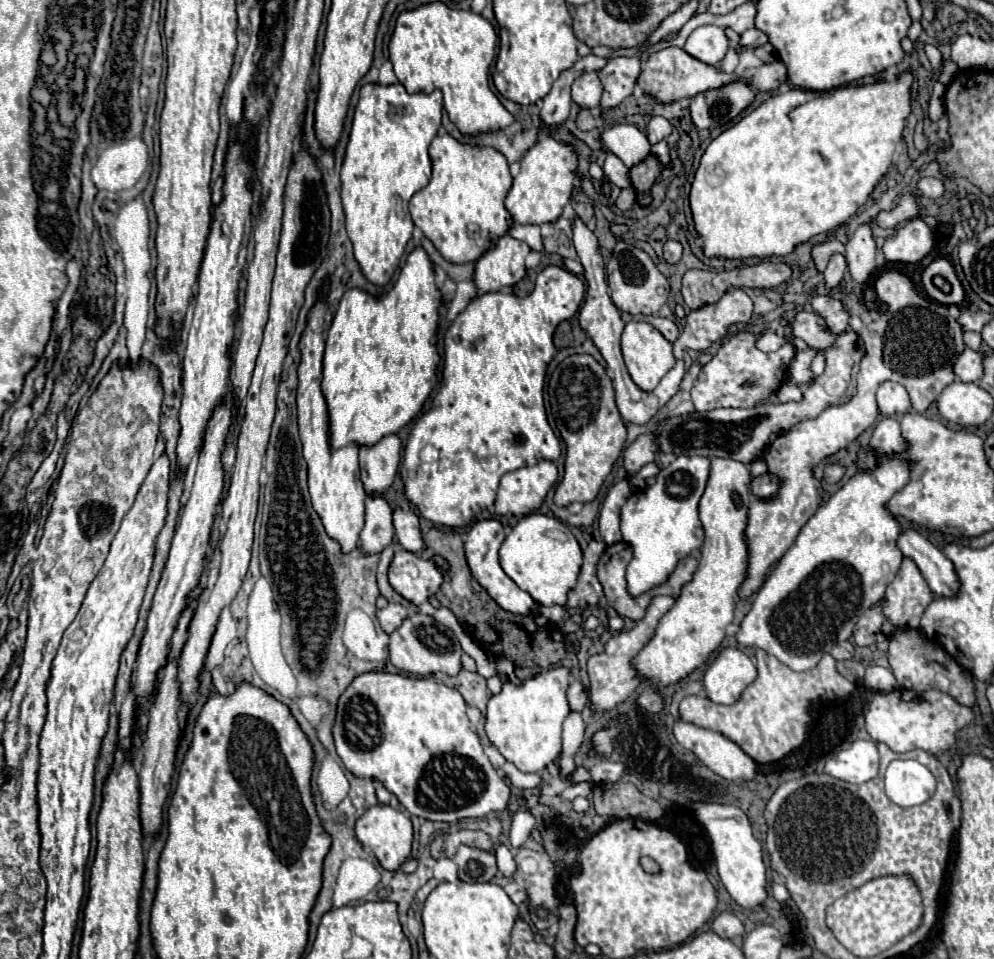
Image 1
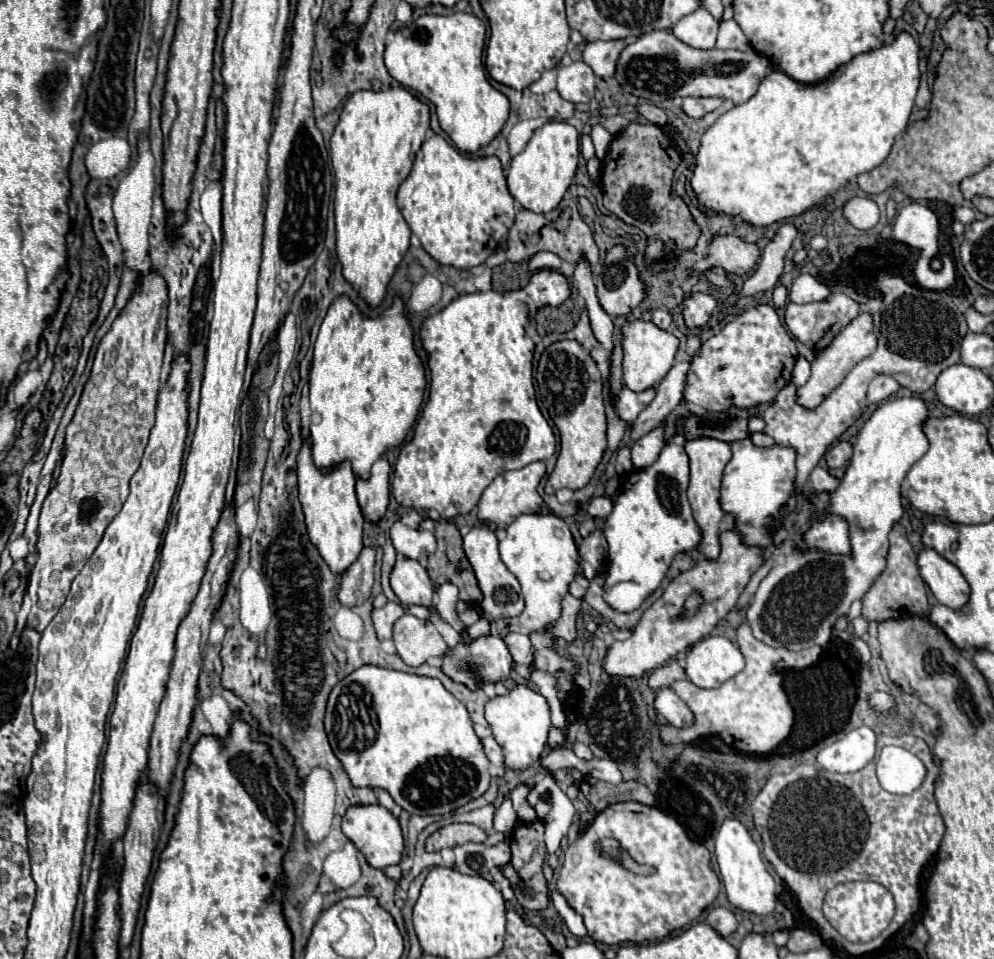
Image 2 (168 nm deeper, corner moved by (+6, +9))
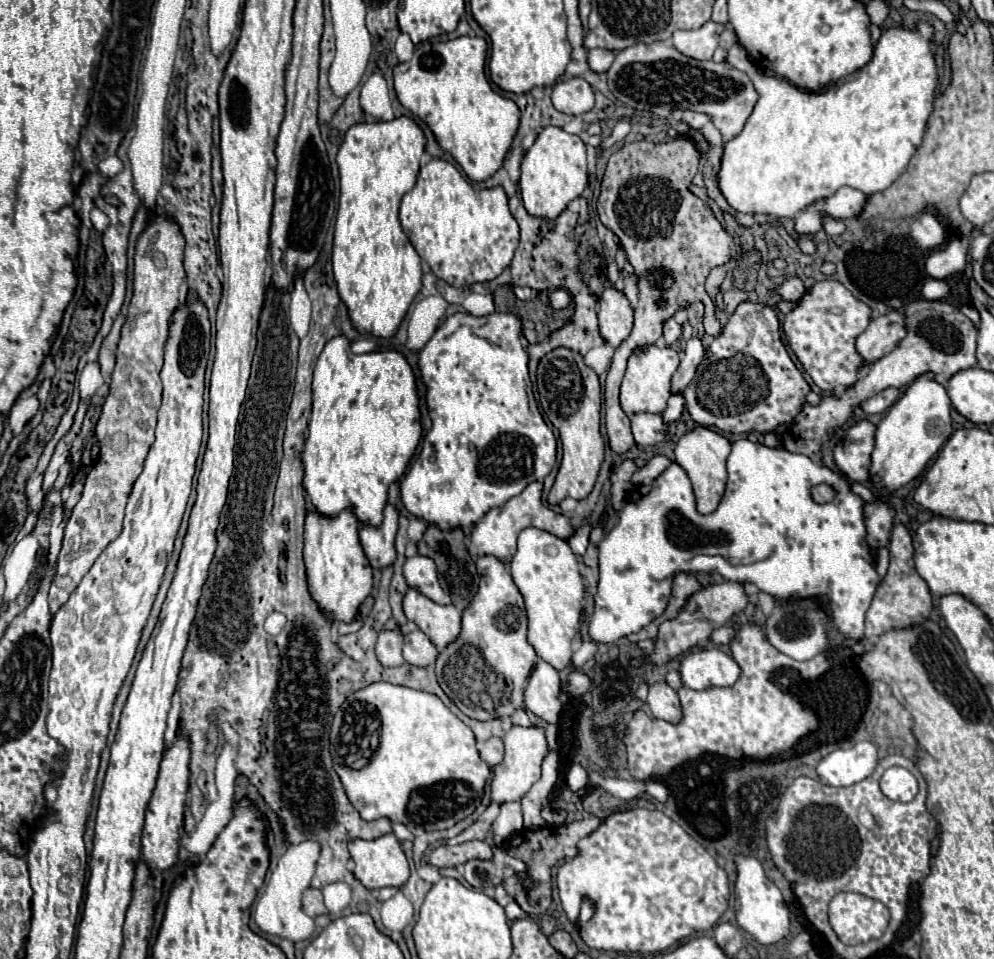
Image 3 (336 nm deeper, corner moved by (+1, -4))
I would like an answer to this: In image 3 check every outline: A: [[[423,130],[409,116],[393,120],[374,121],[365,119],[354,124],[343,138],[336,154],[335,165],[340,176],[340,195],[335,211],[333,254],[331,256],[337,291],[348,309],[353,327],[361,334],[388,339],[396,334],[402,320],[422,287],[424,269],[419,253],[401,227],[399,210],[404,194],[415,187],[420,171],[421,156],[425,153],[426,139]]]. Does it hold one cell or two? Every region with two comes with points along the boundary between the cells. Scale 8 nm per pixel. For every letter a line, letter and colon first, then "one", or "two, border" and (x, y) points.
A: one

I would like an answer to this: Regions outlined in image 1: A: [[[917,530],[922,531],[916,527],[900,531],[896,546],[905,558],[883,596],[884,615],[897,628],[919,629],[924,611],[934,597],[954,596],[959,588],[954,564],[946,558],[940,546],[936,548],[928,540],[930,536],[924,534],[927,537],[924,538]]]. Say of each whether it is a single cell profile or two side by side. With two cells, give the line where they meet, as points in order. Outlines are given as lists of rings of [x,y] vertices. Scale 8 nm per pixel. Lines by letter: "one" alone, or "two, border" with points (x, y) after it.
A: two, border (905, 558), (908, 557), (915, 564), (935, 596)

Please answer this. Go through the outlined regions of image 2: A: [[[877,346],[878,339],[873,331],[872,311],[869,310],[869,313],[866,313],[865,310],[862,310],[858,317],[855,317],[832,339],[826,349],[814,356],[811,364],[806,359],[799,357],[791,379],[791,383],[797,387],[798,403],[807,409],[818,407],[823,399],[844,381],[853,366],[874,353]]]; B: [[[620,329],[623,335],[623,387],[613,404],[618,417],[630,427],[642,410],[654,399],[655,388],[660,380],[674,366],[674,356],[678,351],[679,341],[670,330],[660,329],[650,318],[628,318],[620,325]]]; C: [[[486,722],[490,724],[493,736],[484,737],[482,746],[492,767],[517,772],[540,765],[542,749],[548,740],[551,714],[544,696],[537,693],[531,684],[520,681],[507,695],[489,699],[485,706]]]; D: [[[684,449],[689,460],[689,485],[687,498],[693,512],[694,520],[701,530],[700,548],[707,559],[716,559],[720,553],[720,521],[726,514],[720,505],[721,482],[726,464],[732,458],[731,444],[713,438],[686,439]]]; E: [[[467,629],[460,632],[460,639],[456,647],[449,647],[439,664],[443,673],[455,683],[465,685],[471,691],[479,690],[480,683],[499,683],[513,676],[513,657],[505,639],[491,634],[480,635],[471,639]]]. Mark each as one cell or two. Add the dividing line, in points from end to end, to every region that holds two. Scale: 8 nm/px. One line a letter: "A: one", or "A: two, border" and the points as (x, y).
A: two, border (811, 364), (809, 378), (803, 385), (797, 387)
B: two, border (623, 387), (626, 386), (634, 391), (654, 388)
C: two, border (493, 736), (492, 738), (502, 751), (504, 769)
D: one
E: one

